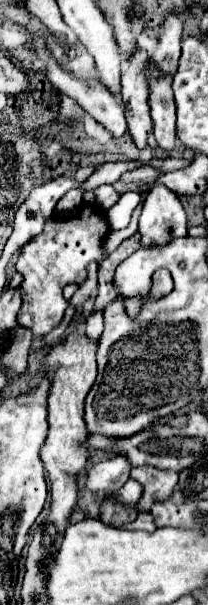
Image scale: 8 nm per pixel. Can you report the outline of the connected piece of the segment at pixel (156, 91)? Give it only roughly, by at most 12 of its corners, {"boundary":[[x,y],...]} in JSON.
{"boundary":[[171,78],[151,84],[153,136],[175,150],[175,102]]}

